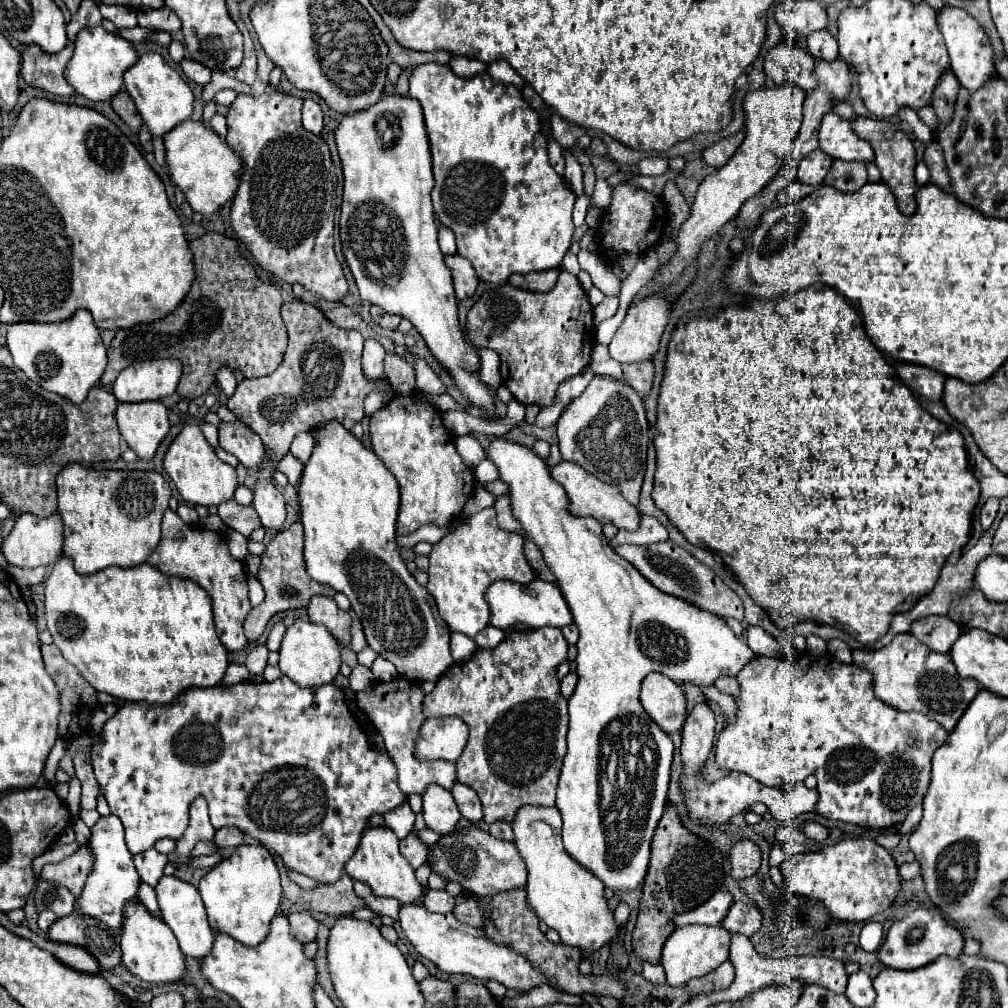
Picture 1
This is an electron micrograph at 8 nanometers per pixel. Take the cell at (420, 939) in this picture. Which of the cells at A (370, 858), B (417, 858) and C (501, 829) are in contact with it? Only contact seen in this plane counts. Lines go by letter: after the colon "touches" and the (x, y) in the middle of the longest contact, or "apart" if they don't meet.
A: touches (409, 903)
B: apart
C: apart

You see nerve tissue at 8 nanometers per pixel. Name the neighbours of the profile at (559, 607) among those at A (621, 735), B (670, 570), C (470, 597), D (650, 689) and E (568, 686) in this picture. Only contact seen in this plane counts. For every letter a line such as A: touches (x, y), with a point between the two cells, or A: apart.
A: touches (565, 601)
B: apart
C: touches (499, 580)
D: apart
E: apart

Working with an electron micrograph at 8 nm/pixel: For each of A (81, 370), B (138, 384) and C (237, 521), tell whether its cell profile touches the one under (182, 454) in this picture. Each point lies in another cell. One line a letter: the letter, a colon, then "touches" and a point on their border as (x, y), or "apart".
A: apart
B: apart
C: touches (224, 501)

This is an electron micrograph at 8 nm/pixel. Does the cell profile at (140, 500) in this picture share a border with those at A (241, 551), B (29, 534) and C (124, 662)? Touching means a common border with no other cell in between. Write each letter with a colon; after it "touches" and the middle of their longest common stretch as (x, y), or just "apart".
A: apart
B: touches (63, 531)
C: touches (99, 570)

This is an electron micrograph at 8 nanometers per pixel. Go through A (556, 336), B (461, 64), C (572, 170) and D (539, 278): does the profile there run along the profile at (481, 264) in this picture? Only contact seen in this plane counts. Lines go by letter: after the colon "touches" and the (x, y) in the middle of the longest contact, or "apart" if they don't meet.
A: touches (499, 283)
B: touches (463, 76)
C: touches (569, 187)
D: touches (532, 271)

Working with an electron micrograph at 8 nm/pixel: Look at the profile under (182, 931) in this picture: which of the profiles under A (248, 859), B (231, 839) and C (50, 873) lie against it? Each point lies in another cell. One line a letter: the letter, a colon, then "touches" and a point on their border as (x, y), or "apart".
A: touches (205, 910)
B: apart
C: apart

